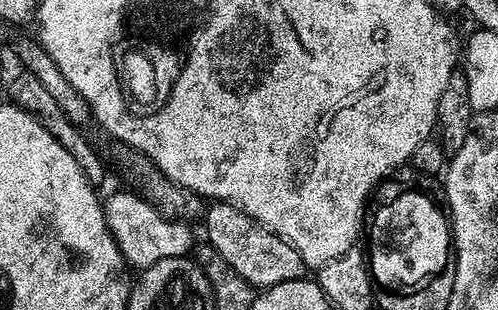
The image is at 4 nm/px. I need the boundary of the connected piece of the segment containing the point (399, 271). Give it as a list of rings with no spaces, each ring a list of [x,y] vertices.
[[[401,193],[381,205],[373,213],[373,222],[368,222],[369,249],[367,264],[370,278],[385,291],[409,291],[419,283],[421,275],[436,271],[441,273],[451,257],[451,225],[446,214],[423,193]]]

